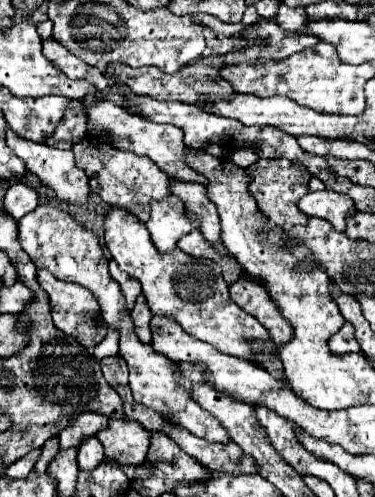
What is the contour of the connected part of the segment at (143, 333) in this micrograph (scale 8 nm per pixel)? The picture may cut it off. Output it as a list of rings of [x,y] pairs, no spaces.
[[[140,294],[140,296],[136,298],[136,306],[132,308],[130,316],[132,316],[132,320],[134,320],[134,330],[136,330],[138,338],[140,338],[140,342],[150,344],[150,340],[152,340],[152,334],[150,334],[152,312],[148,310],[148,304],[146,304],[144,294]]]

